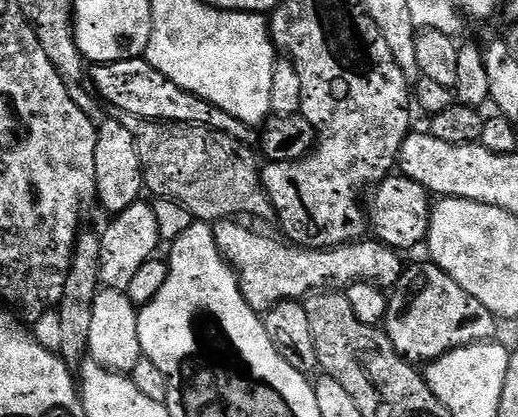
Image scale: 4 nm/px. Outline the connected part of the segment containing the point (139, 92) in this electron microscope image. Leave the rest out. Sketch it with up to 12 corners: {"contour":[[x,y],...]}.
{"contour":[[142,57],[97,66],[110,105],[142,121],[206,125],[251,126],[189,93]]}

